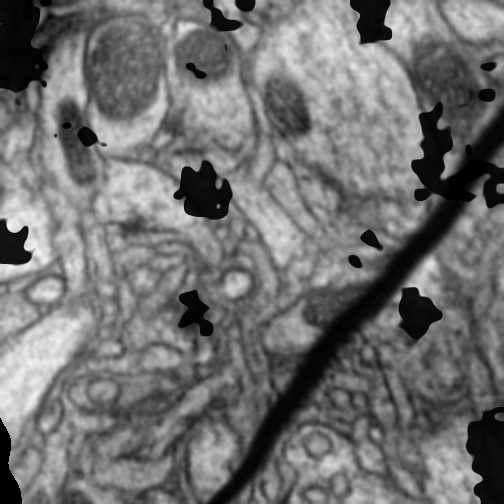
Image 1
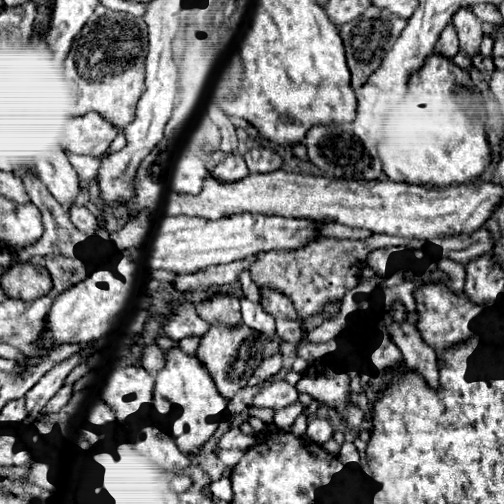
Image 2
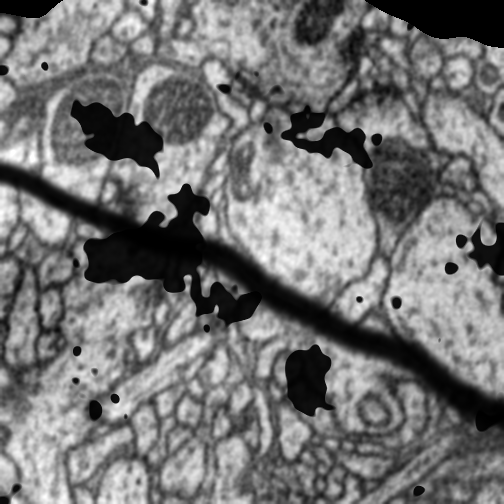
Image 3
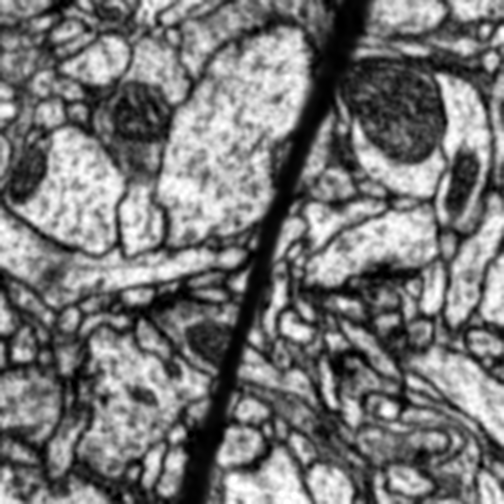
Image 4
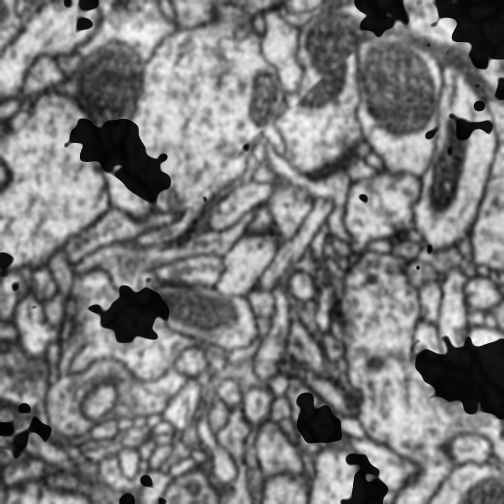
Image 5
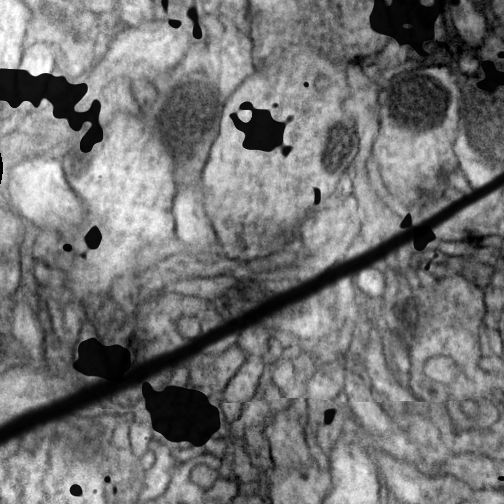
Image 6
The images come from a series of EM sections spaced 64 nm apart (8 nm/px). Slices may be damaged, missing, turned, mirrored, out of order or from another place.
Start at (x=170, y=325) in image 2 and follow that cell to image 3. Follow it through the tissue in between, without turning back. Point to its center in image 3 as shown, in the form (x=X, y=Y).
(x=222, y=426)

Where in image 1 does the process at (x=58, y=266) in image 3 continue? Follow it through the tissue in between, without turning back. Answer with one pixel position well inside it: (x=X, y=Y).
(x=132, y=257)

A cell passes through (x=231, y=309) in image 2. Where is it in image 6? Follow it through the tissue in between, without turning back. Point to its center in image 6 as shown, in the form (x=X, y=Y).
(x=254, y=411)

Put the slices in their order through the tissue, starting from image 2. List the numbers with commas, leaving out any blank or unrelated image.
2, 4, 1, 6, 5, 3

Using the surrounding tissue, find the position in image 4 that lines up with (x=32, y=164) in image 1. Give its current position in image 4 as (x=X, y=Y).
(x=503, y=213)

